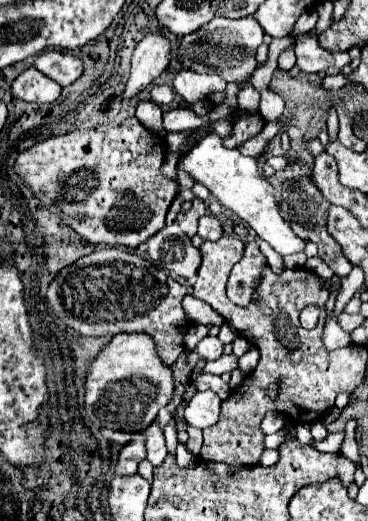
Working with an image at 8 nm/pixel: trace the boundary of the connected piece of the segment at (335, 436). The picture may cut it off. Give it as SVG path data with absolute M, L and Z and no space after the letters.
M329 433L323 441L313 441L311 445L317 447L319 451L327 451L327 453L337 453L343 441L343 433Z

